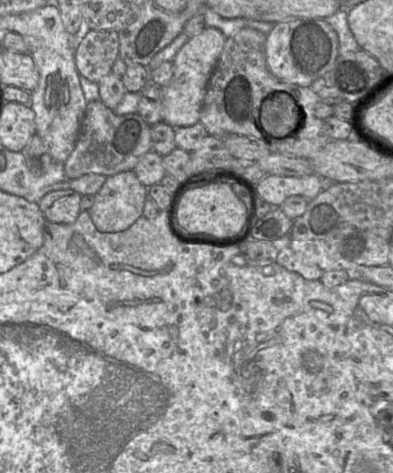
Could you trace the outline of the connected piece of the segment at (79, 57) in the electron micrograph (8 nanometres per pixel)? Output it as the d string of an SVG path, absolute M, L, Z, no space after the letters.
M90 30L73 54L79 76L98 82L113 74L112 67L119 54L119 31Z

